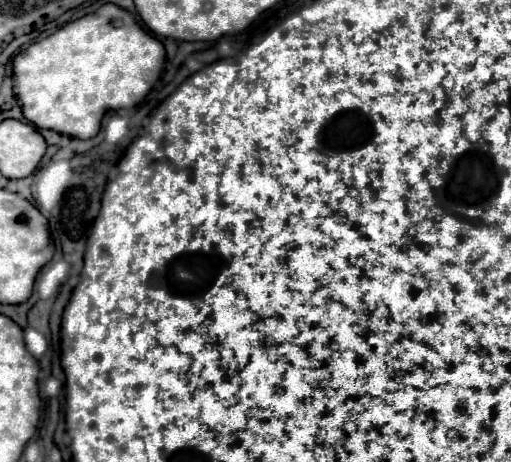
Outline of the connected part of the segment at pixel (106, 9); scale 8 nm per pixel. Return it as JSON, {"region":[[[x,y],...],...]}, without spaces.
{"region":[[[104,4],[94,14],[66,24],[48,38],[34,42],[14,58],[16,96],[22,104],[24,118],[34,126],[50,128],[74,138],[94,138],[100,130],[102,116],[108,110],[132,108],[150,92],[162,72],[164,58],[164,44],[152,34],[146,34],[128,10],[116,4]]]}

